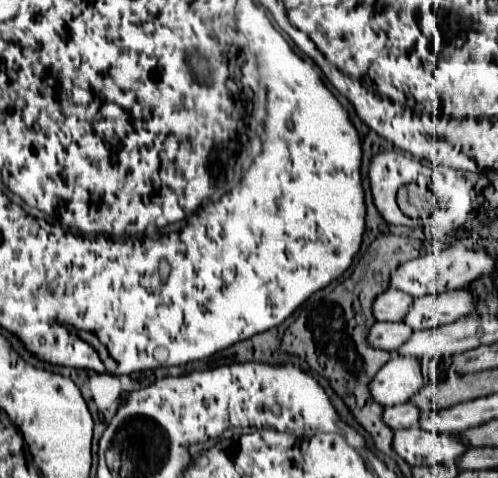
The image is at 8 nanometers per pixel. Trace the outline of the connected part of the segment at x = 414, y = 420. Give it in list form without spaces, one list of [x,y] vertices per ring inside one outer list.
[[[403,402],[397,406],[391,406],[383,412],[383,422],[387,426],[391,426],[393,430],[401,430],[401,428],[411,428],[417,426],[421,418],[419,408],[413,402]]]

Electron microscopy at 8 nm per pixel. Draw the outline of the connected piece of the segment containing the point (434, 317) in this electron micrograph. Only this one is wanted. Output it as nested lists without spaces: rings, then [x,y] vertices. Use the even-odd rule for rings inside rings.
[[[461,288],[449,290],[435,296],[417,298],[403,322],[407,322],[413,330],[437,328],[443,324],[451,324],[461,316],[469,316],[475,310],[477,296],[475,292]]]

